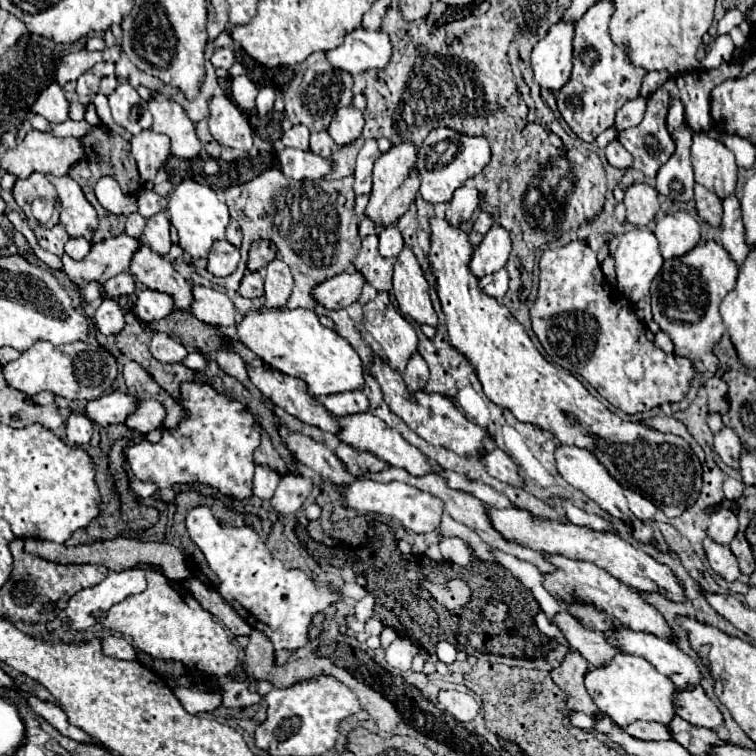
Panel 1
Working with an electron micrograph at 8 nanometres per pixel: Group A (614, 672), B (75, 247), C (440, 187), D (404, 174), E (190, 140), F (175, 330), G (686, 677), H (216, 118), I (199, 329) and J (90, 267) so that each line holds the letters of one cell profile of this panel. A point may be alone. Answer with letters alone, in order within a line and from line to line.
A
B
C
D
E
F I
G
H
J

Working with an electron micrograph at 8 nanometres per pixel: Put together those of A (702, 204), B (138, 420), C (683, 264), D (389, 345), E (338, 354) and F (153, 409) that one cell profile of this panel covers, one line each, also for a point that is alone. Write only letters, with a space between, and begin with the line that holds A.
A
B F
C
D
E

